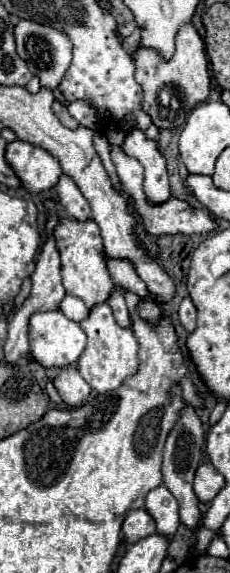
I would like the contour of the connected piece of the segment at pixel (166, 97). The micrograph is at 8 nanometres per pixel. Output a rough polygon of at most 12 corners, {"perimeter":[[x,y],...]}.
{"perimeter":[[186,23],[164,59],[132,53],[142,109],[160,129],[186,123],[210,95],[204,41]]}

